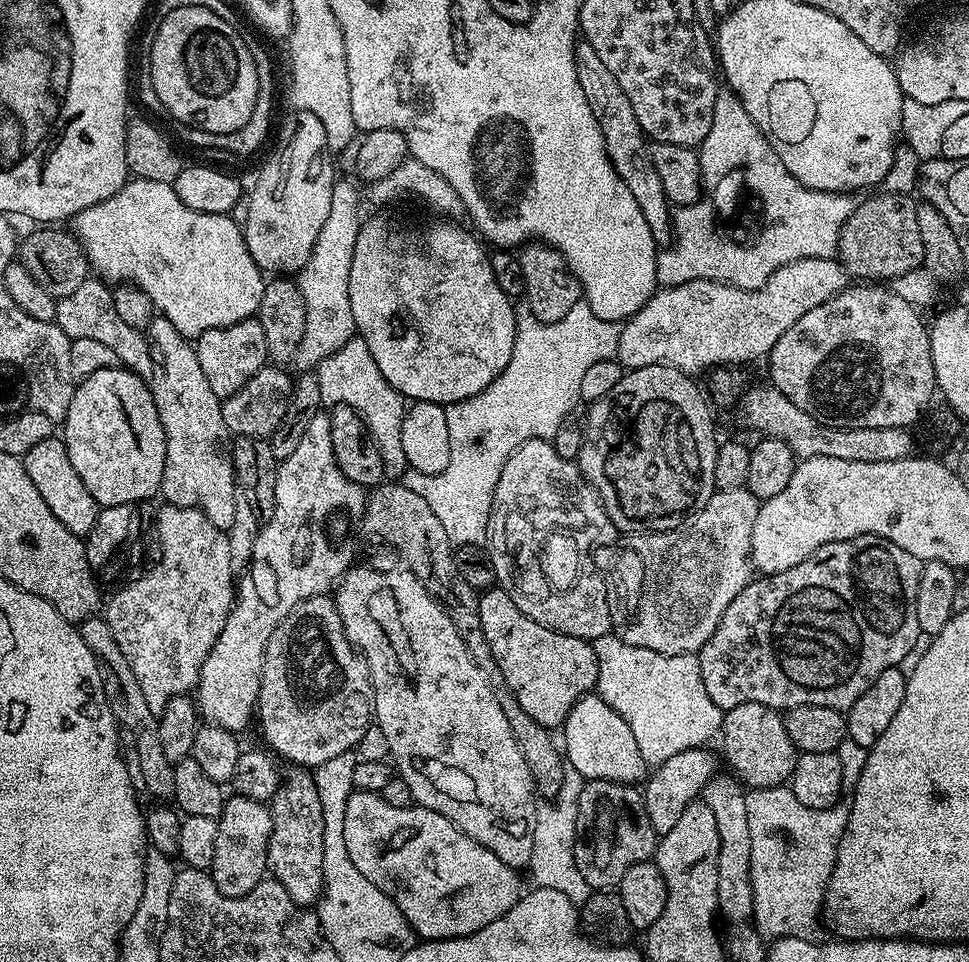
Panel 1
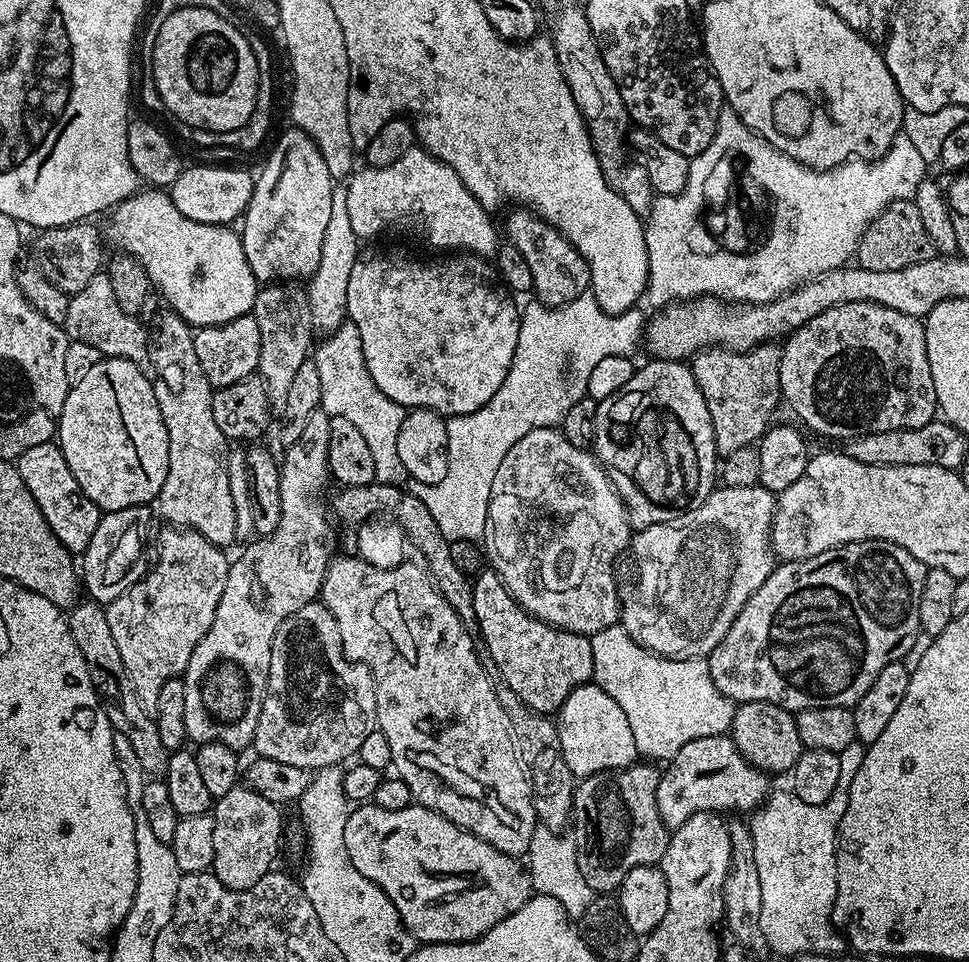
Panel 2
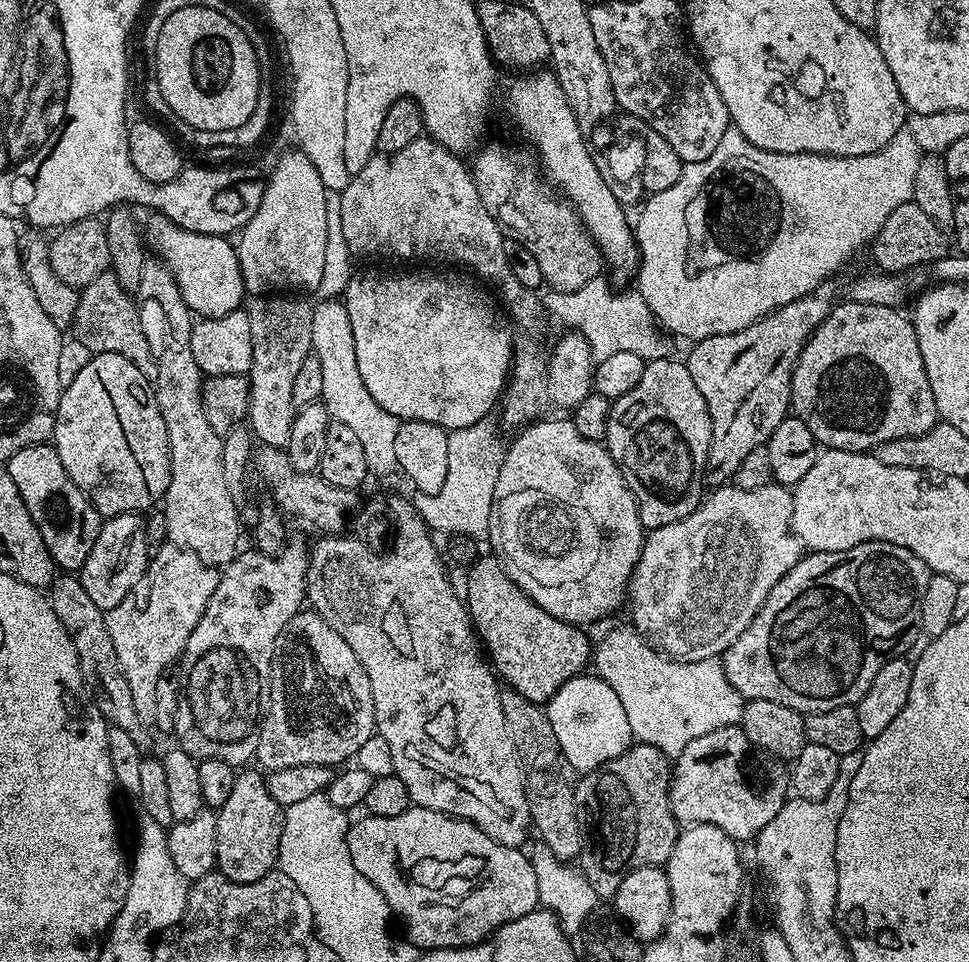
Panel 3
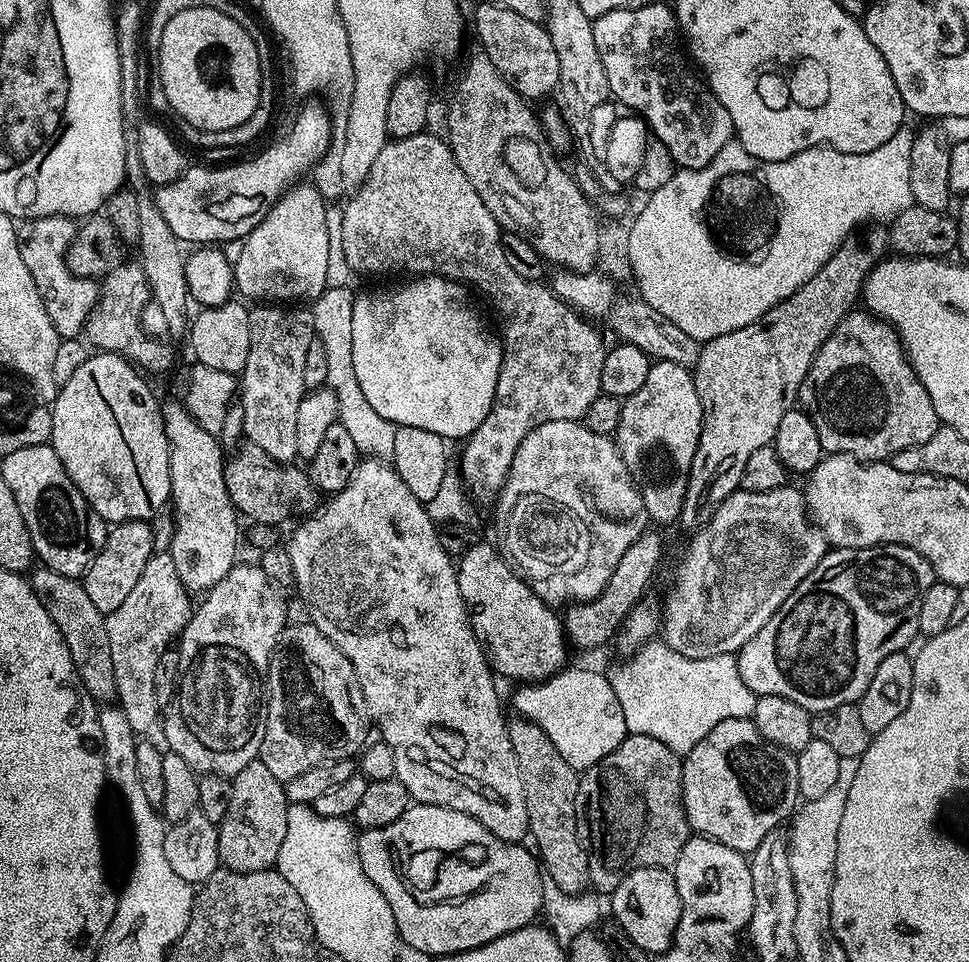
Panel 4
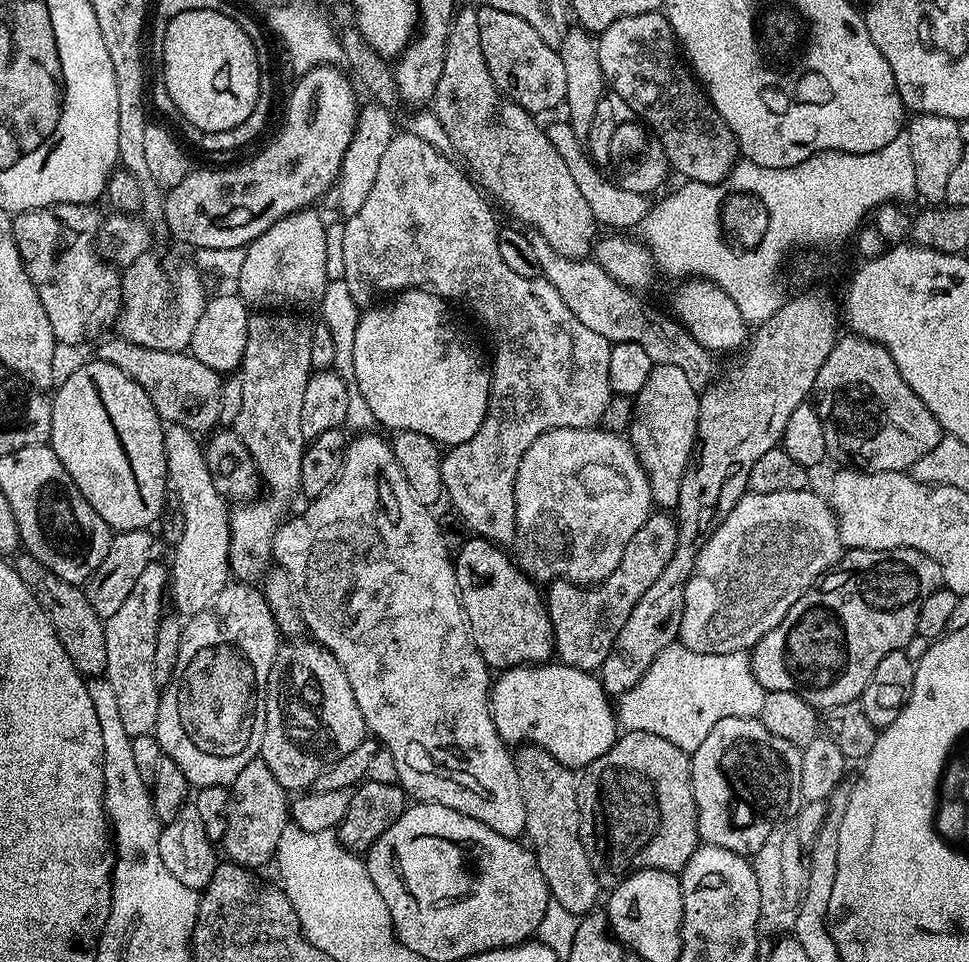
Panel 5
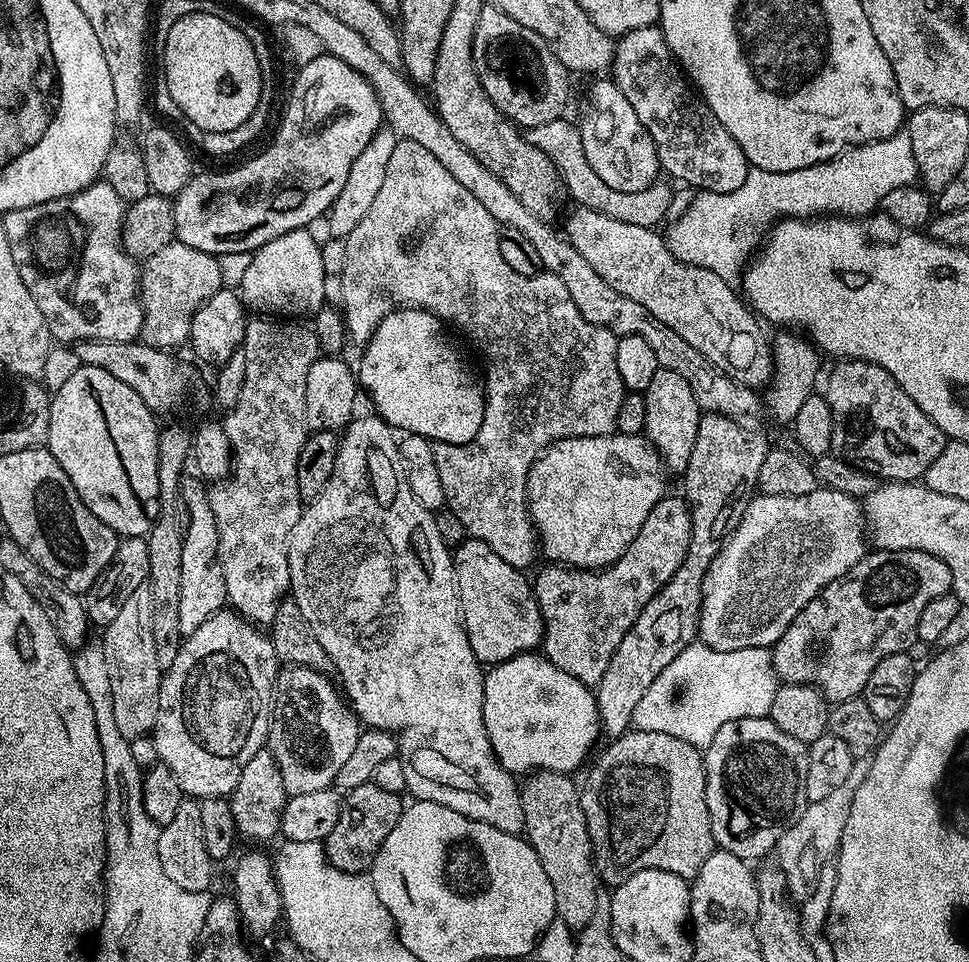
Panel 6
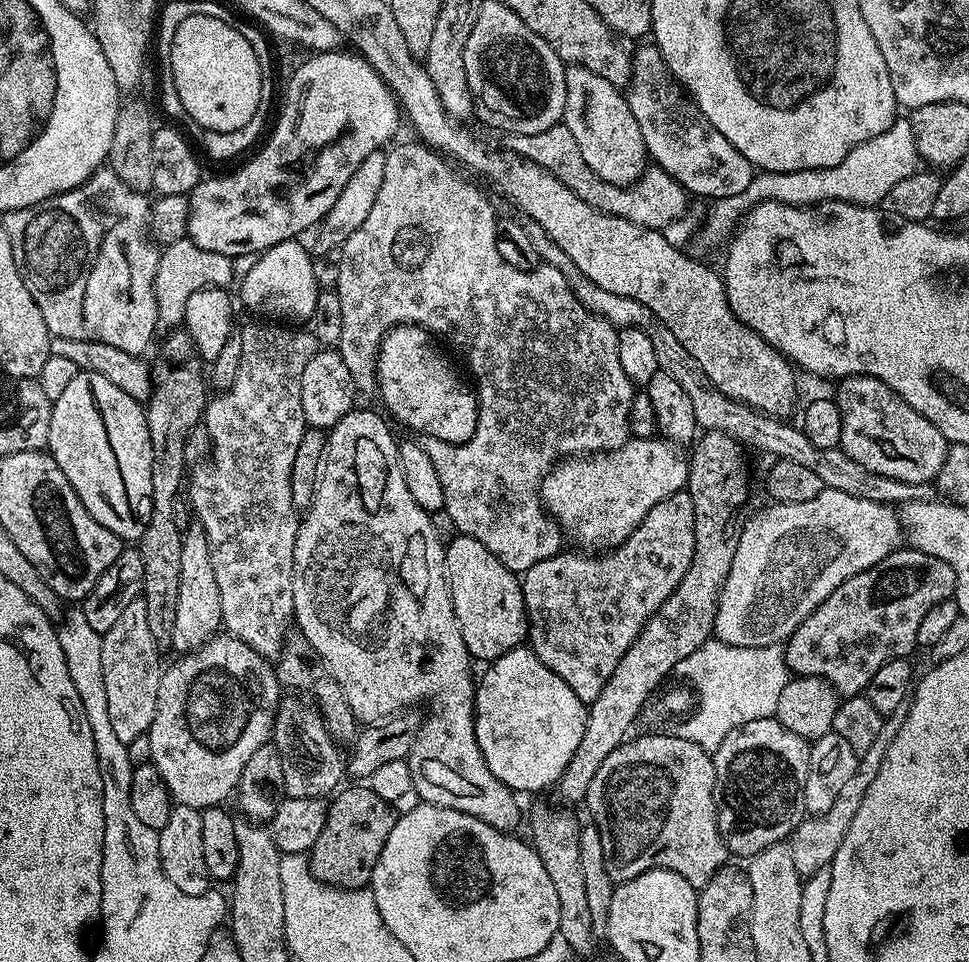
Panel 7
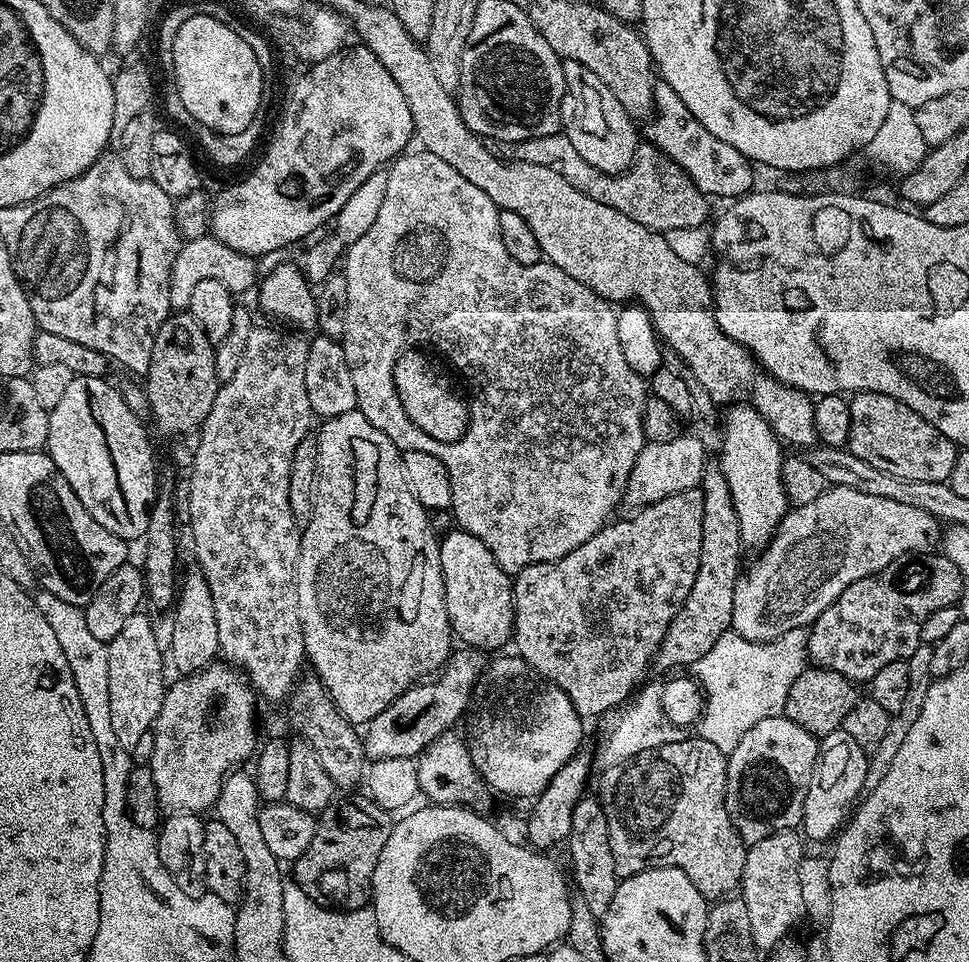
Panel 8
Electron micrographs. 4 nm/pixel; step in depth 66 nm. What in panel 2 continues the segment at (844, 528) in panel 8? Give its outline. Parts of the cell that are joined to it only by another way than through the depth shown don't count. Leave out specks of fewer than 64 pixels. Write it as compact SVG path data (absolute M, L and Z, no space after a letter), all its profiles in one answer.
M759 484L738 486L737 488L716 486L706 498L706 502L702 502L702 506L698 506L690 513L690 518L671 520L662 522L658 526L646 526L639 529L632 537L631 547L634 550L638 549L639 552L638 564L642 568L640 586L636 597L629 604L627 601L622 608L622 626L630 634L630 638L648 649L649 652L654 652L657 656L668 656L671 660L699 660L708 657L714 650L714 646L718 646L718 642L722 642L722 638L726 638L726 630L730 630L730 626L734 626L734 618L738 618L742 606L746 606L746 602L752 597L754 590L758 590L758 586L762 586L762 582L766 582L766 578L772 573L774 553L770 537L772 515L776 512L776 501L777 497L774 493L761 488Z

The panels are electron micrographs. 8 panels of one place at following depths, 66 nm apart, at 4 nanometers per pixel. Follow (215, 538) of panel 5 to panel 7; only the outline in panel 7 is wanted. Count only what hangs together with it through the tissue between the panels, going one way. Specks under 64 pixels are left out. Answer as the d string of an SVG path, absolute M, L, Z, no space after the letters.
M198 522L187 525L182 546L182 583L178 590L178 614L174 617L171 651L176 654L198 650L222 628L222 598L218 598L218 582L208 553L206 534Z

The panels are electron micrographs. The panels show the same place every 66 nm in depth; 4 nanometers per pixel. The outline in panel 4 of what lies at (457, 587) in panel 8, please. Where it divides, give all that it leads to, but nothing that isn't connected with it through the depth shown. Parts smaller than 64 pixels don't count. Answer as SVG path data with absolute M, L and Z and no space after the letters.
M472 542L456 564L456 581L468 611L468 620L472 624L474 634L482 641L488 663L497 677L509 676L512 680L520 680L516 682L546 681L565 667L567 660L564 659L567 658L568 652L570 653L564 621L558 615L557 609L538 598L532 587L514 571L511 563L497 552L488 544Z

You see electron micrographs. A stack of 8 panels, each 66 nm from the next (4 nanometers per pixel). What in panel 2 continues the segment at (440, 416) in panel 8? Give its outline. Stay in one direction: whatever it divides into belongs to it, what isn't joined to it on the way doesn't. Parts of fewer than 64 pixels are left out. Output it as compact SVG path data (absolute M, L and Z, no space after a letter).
M444 254L427 268L420 260L411 260L408 256L364 256L354 262L354 270L350 270L350 282L346 286L347 319L351 321L362 338L362 350L365 354L366 366L371 378L386 397L400 403L404 409L425 408L434 410L442 417L469 416L474 410L486 406L494 394L498 394L498 386L506 382L506 374L512 365L514 350L518 346L518 326L521 309L511 295L498 283L494 268L487 259L471 254Z

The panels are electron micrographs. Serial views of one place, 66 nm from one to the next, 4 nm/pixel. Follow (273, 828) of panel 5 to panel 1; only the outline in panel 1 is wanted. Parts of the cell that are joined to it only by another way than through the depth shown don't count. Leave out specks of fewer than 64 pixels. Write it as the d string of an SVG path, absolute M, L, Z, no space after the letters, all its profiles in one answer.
M235 794L225 799L222 814L216 820L214 858L210 869L214 886L218 886L222 895L230 898L245 896L265 879L269 871L268 843L271 833L272 812L268 804L259 804Z

